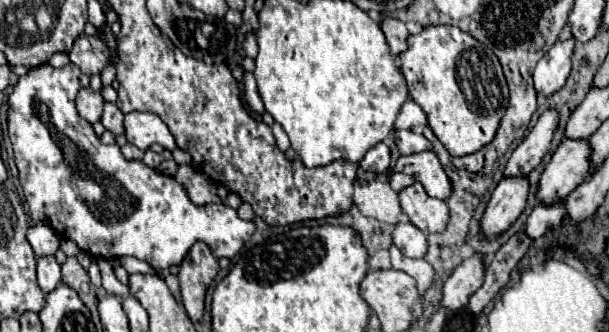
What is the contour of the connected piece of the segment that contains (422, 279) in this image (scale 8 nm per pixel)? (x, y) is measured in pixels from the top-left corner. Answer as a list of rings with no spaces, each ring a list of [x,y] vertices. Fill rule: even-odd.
[[[396,246],[390,248],[390,256],[392,256],[392,268],[410,274],[416,280],[418,292],[424,294],[426,288],[432,284],[432,278],[434,278],[432,266],[426,260],[422,260],[422,258],[420,260],[414,260],[414,258],[404,256]]]

